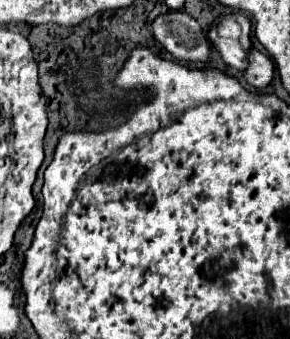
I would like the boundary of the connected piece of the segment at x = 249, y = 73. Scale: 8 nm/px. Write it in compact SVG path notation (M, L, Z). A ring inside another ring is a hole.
M252 47L248 53L248 67L244 71L244 79L256 89L264 89L272 81L272 75L274 75L272 61Z

